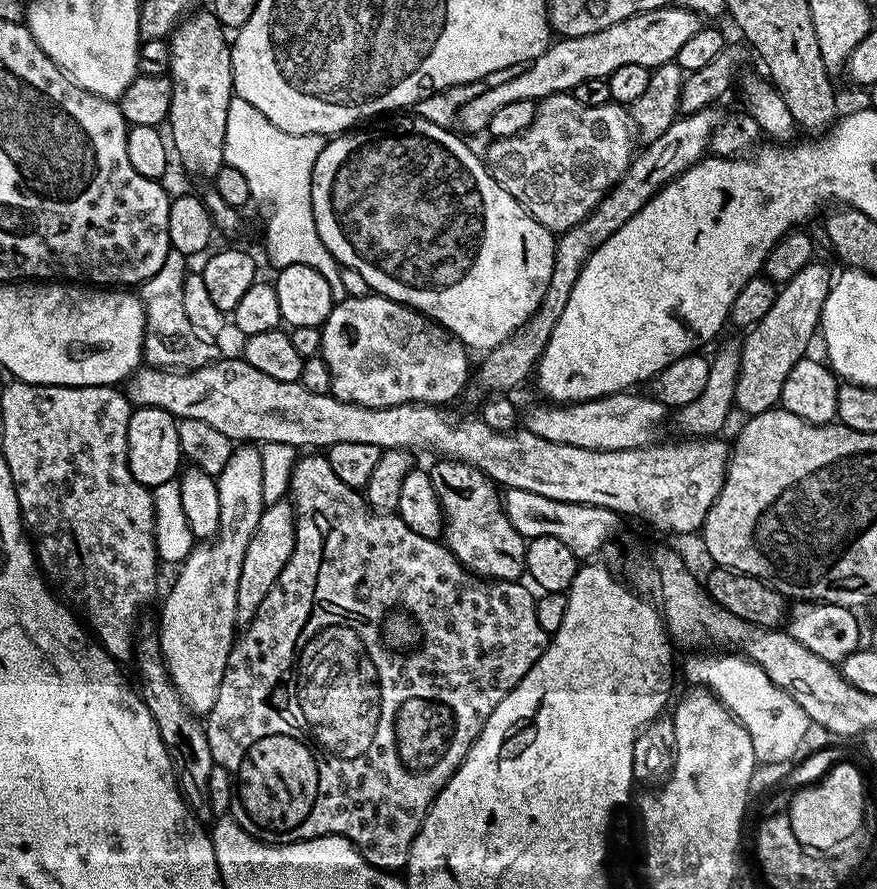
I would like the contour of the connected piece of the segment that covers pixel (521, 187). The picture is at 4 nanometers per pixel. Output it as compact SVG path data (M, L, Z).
M567 92L547 96L536 105L534 122L516 136L493 139L486 163L492 177L517 200L539 224L559 234L578 226L602 202L605 194L626 174L634 155L634 129L625 105L609 102L602 106L582 106Z

